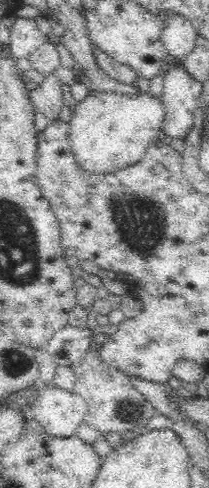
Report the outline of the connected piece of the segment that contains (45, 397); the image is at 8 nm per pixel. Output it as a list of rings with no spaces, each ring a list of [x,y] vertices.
[[[55,385],[40,389],[30,405],[31,418],[44,428],[46,434],[57,438],[74,436],[78,426],[84,422],[86,412],[87,403],[79,394],[60,389]]]

